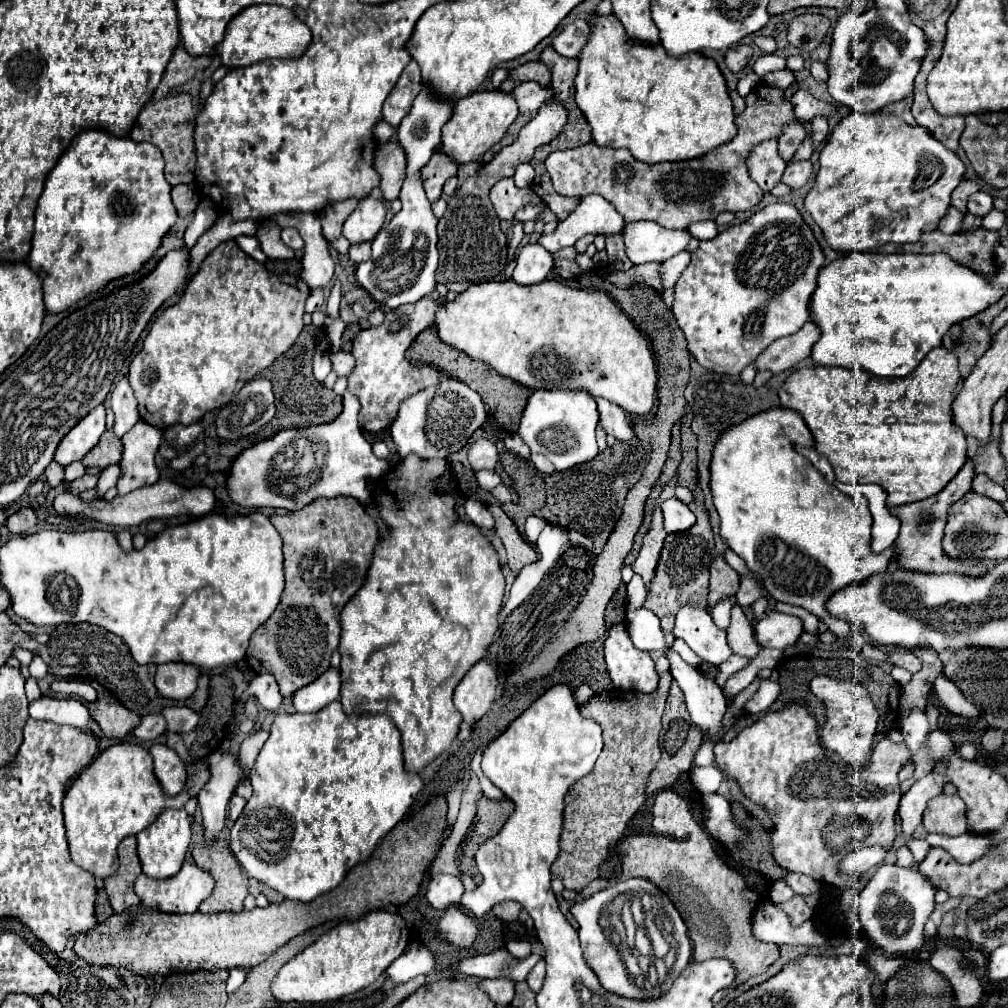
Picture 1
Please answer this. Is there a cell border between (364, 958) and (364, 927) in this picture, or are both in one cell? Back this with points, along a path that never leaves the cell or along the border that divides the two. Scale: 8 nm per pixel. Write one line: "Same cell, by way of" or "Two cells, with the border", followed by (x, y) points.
Same cell, by way of (372, 948)

